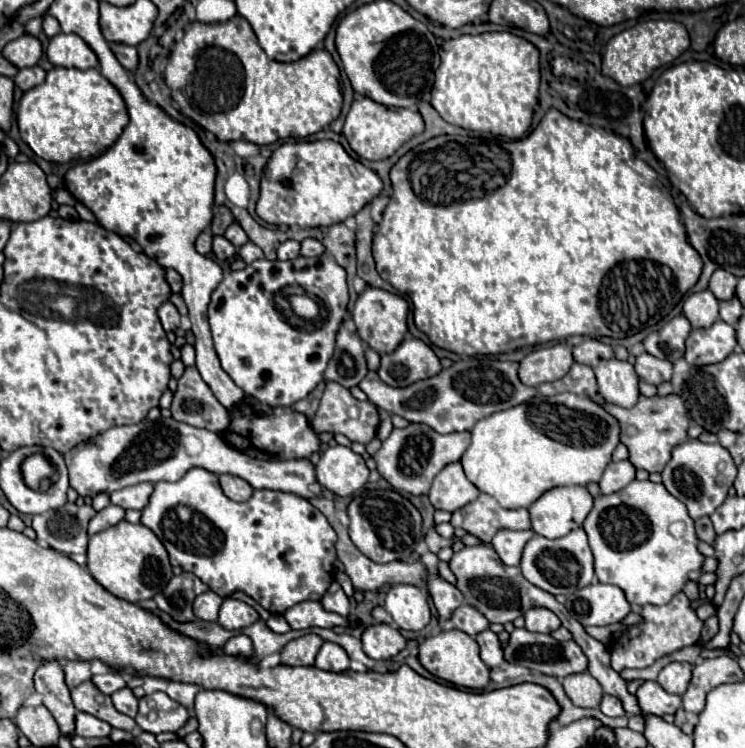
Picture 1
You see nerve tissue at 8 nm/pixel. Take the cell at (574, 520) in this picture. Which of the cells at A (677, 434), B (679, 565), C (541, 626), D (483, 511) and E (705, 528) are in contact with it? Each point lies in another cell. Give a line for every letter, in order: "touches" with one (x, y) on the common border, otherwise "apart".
A: apart
B: touches (588, 513)
C: apart
D: touches (529, 517)
E: apart

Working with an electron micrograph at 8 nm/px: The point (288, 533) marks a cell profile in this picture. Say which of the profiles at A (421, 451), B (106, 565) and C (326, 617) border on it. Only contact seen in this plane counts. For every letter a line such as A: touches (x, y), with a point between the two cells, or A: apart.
A: apart
B: touches (160, 541)
C: touches (301, 602)

